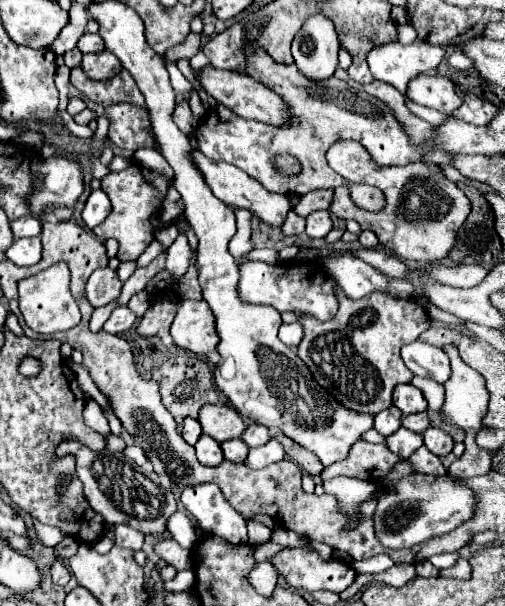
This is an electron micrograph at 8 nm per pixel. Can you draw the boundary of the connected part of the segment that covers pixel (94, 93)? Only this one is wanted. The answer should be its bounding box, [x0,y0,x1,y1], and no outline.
[70,68,144,108]

